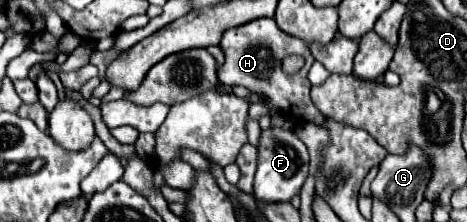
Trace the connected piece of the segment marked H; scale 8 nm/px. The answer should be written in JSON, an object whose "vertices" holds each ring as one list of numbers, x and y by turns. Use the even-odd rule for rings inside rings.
{"vertices":[[257,18,255,22,247,22,243,28,239,26,235,30,227,30,227,34,223,34,223,40,219,46,225,54,225,62,217,68,217,78,221,84,245,86,251,92,265,96,271,102,271,106,277,108,281,114,291,114,291,118,295,118,299,122,321,126,321,122,325,118,313,106,313,102,309,98,311,84,307,80,307,72,309,72,311,64,315,62,315,58,311,58,311,52,303,40,293,38,287,32,283,32,273,18],[291,54,303,56,303,60,305,60,303,68,295,74,287,74,283,70,283,60]]}

